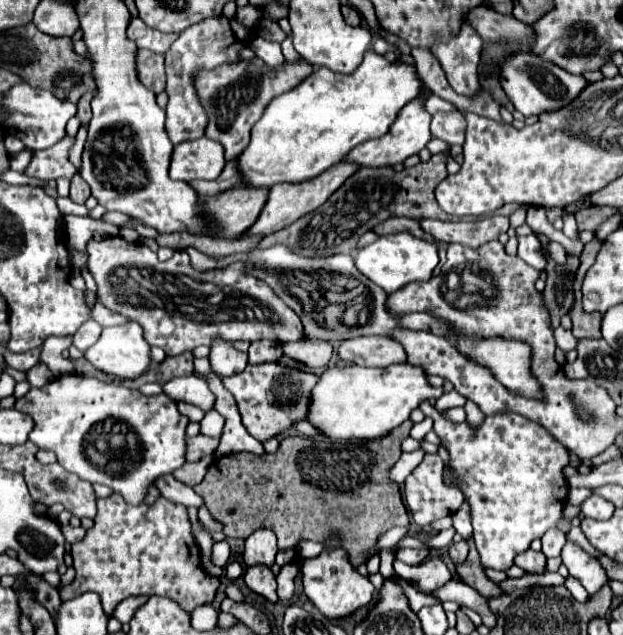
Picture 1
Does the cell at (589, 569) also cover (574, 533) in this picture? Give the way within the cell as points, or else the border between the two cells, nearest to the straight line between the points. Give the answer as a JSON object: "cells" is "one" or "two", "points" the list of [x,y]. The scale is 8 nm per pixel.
{"cells":"two","points":[[567,541],[572,541],[574,544],[577,544],[577,546],[582,548],[585,552],[587,552],[589,556],[598,559]]}

